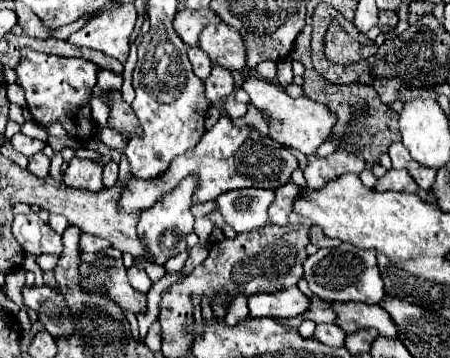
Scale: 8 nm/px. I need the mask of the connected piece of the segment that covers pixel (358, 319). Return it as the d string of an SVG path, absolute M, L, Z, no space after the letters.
M330 302L334 314L336 314L336 324L350 334L352 330L360 330L360 328L376 328L382 336L388 338L396 338L396 326L394 322L388 318L388 312L384 308L380 308L378 304L368 306L362 302Z

